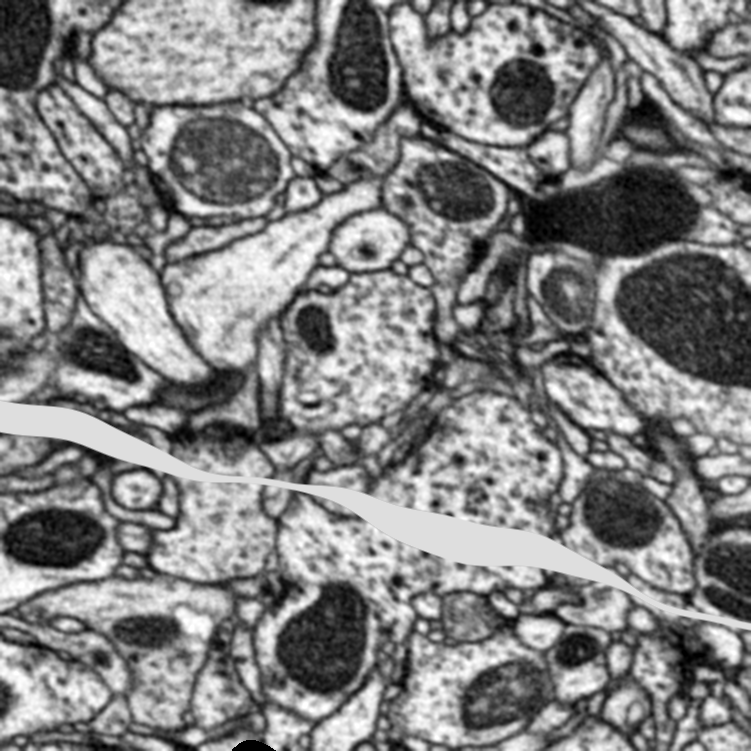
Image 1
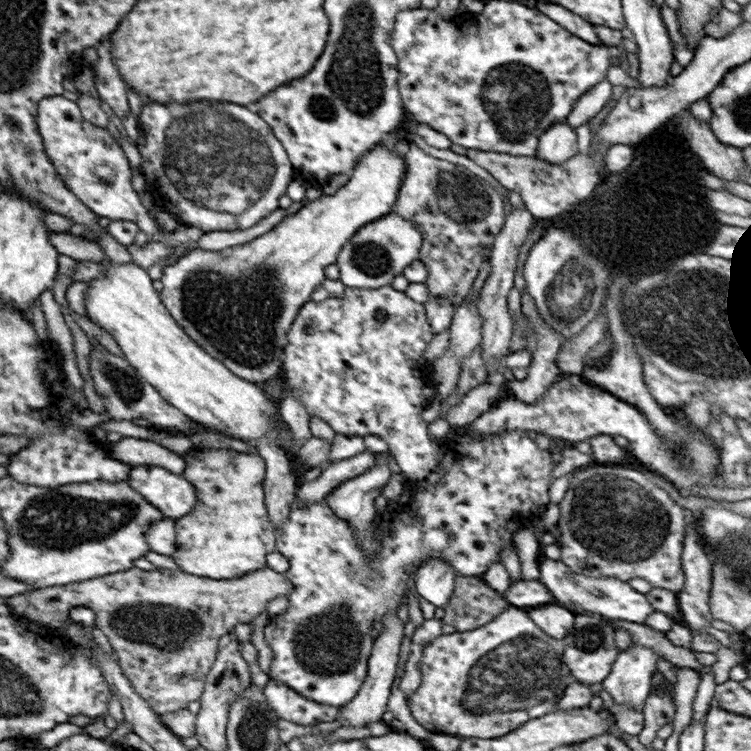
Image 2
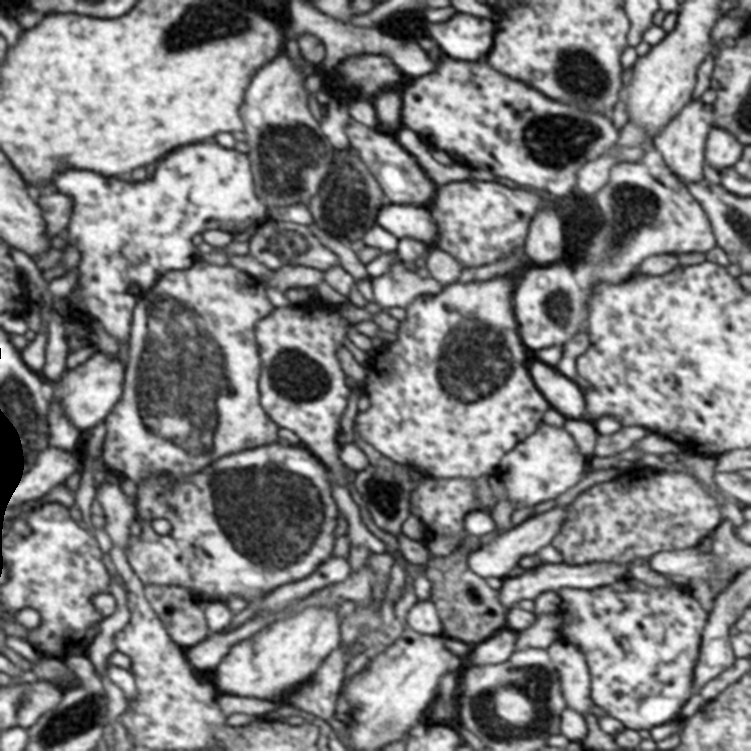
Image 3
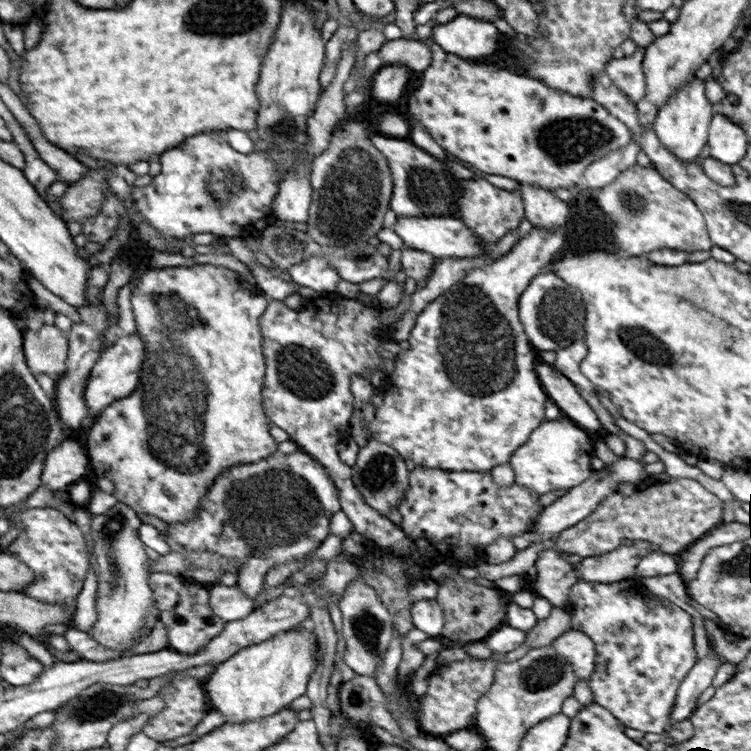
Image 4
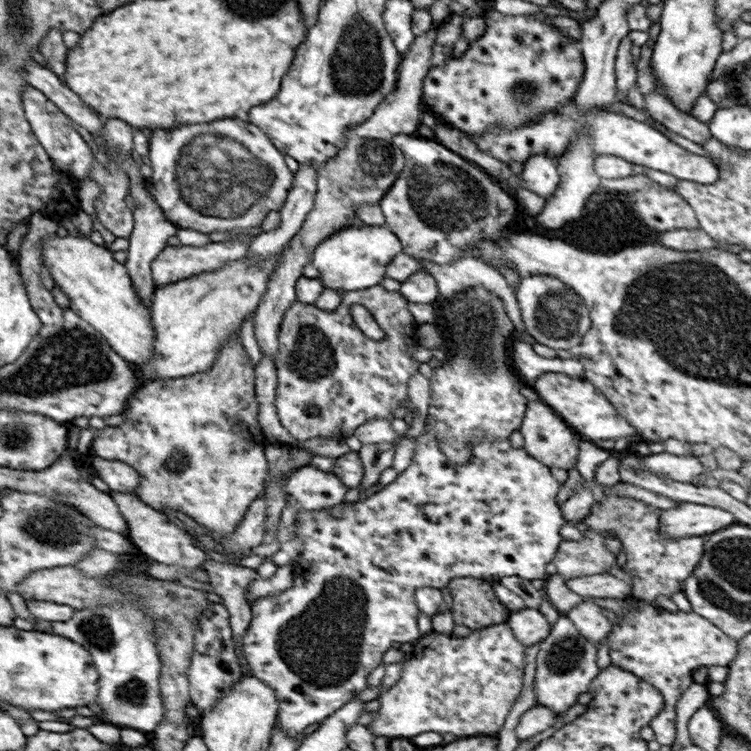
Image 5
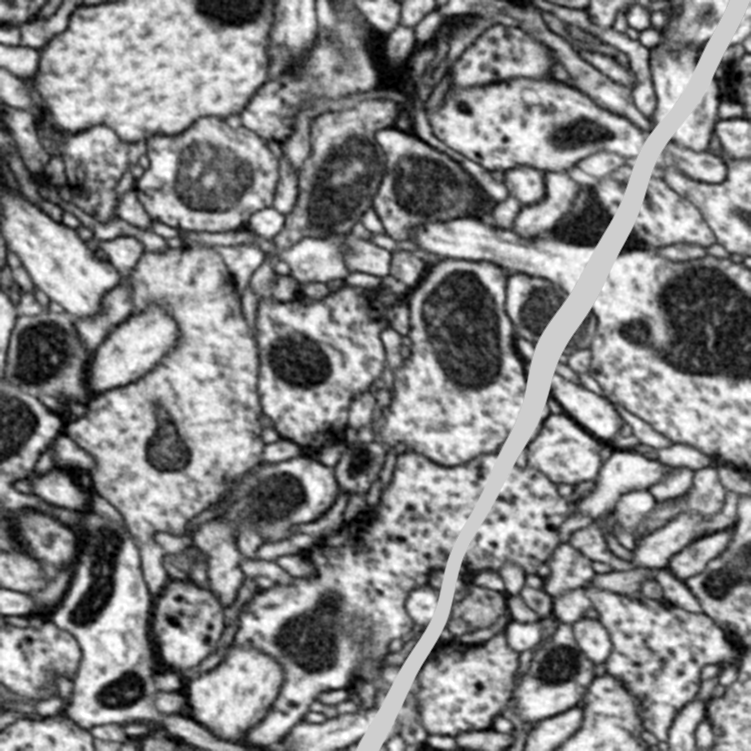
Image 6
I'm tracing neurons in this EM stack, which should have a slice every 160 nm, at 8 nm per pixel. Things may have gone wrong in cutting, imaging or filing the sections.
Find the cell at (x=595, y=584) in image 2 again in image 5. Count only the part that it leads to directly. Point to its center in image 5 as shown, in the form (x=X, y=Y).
(x=588, y=616)

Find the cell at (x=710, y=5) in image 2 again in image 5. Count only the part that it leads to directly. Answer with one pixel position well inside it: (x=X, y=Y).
(x=685, y=54)

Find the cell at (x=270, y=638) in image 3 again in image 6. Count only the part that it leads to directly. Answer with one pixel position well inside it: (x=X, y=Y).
(x=236, y=697)

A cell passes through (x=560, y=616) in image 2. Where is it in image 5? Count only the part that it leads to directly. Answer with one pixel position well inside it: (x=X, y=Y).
(x=531, y=627)

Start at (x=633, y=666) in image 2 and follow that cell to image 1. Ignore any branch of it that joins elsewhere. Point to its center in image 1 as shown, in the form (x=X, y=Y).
(x=627, y=707)

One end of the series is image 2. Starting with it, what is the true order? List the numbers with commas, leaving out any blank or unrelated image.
2, 1, 5, 6, 4, 3

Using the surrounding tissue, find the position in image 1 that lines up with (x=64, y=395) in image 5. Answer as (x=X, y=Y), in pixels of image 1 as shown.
(x=68, y=382)

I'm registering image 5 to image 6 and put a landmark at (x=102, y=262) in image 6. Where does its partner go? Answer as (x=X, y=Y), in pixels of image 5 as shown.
(x=112, y=267)

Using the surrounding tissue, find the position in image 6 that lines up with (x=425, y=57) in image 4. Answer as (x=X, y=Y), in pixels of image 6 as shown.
(x=418, y=53)

